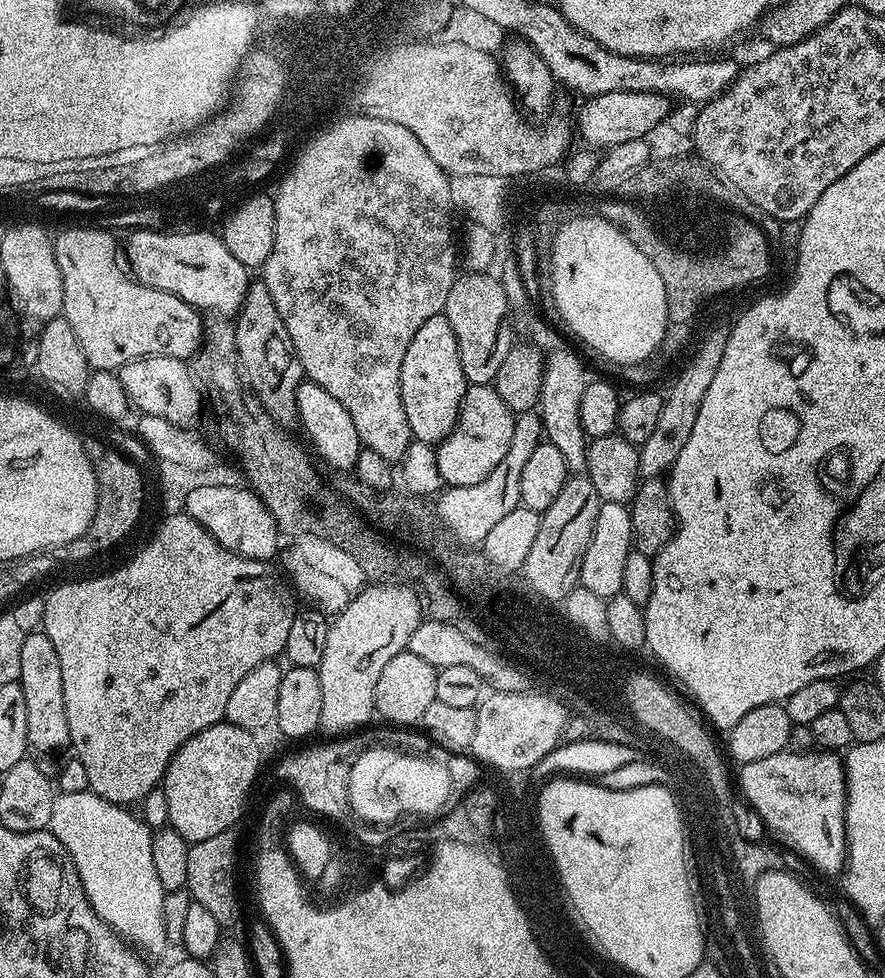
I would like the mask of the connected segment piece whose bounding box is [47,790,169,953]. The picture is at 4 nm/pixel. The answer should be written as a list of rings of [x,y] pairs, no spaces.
[[[90,790],[78,794],[60,792],[54,798],[54,810],[50,810],[47,831],[53,832],[58,842],[62,842],[62,846],[68,851],[84,887],[84,897],[88,899],[98,918],[106,921],[111,928],[125,937],[133,936],[145,953],[160,952],[169,947],[169,942],[166,938],[166,926],[162,926],[162,902],[165,891],[162,882],[158,882],[158,873],[154,870],[154,857],[150,851],[153,829],[139,815],[131,816],[128,812],[131,811],[127,807],[110,802]]]

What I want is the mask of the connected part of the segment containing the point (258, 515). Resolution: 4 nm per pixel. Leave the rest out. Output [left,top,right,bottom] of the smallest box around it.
[191,482,282,561]

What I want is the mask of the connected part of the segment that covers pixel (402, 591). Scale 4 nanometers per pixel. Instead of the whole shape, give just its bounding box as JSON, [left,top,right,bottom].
[318,582,422,734]

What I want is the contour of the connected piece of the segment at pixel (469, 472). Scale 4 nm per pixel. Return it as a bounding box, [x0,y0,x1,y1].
[435,384,516,488]

